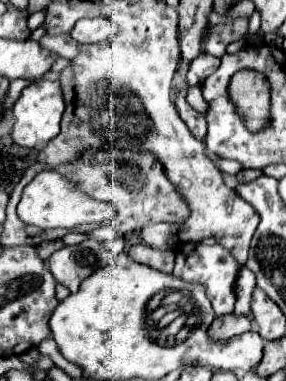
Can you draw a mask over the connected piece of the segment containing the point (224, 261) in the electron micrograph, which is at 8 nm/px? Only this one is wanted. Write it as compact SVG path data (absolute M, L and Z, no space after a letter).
M188 242L188 244L178 244L176 248L176 266L174 266L174 278L182 278L184 282L194 282L194 284L202 284L206 288L206 296L212 302L212 310L216 314L216 318L230 314L234 310L234 280L238 274L238 264L236 260L220 246L206 246L202 242Z

